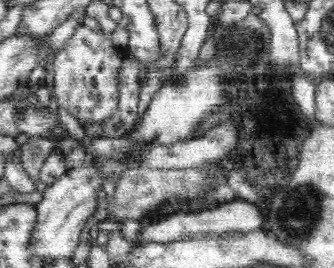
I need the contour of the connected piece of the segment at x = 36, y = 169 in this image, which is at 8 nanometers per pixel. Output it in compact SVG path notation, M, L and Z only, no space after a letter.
M29 137L29 140L20 146L20 161L31 180L40 180L41 168L46 158L55 151L55 141L49 137Z

